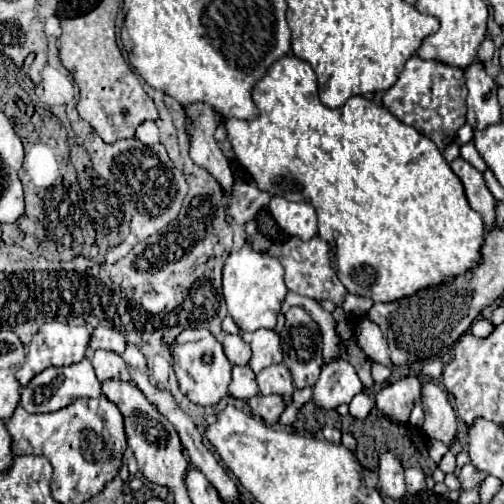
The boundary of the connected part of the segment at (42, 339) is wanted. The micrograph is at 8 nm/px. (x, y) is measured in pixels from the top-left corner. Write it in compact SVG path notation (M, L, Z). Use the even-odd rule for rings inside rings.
M50 322L44 324L32 338L30 346L28 346L28 354L26 354L26 362L22 364L22 368L16 372L16 380L20 386L28 386L28 382L40 374L42 370L50 368L50 366L70 366L80 362L86 356L86 348L90 344L92 338L92 330L88 326L70 326L70 324L60 324L60 322Z

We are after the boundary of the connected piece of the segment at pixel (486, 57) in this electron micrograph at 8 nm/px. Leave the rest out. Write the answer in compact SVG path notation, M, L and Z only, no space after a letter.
M486 36L478 50L478 58L480 58L480 62L488 64L492 60L492 56L494 56L494 40L492 40L492 36Z

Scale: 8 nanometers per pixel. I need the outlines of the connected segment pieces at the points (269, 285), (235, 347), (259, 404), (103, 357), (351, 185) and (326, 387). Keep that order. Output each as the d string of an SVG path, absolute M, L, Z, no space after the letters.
M246 242L238 252L232 252L226 258L222 276L222 294L228 306L228 314L234 318L240 330L256 332L258 328L276 326L276 316L280 314L280 306L288 292L284 284L284 268L276 256L254 250L252 244Z
M226 334L222 344L230 364L248 364L248 358L252 356L252 352L248 350L248 344L240 338L240 334Z
M258 394L258 396L252 396L252 398L248 400L248 406L250 406L250 410L252 410L256 416L264 418L268 424L276 424L276 422L280 420L280 414L282 414L284 408L286 408L284 396L280 396L280 394L270 394L270 396Z
M94 350L94 352L90 352L90 362L92 362L94 372L96 372L100 382L104 382L108 378L130 380L130 374L128 374L128 368L126 368L122 356L118 356L112 350Z
M286 54L280 60L276 60L268 70L262 80L258 80L252 88L252 98L258 108L258 118L254 120L236 120L236 118L226 118L224 128L230 138L232 150L236 160L248 170L252 176L254 184L268 192L270 196L280 196L292 202L310 202L316 208L318 214L318 236L326 242L332 242L332 268L338 274L340 282L346 286L350 294L356 296L368 296L374 302L392 302L400 300L404 296L410 296L422 288L440 284L456 274L464 274L464 270L470 270L474 264L480 262L480 246L484 242L484 226L482 218L478 212L474 212L468 206L464 188L460 178L450 170L448 162L436 148L436 144L416 132L412 126L404 126L400 120L396 120L384 106L376 106L374 102L362 98L362 96L352 96L344 106L340 108L326 108L320 98L318 98L318 88L316 88L316 74L308 66L308 62L296 58L294 54Z
M334 360L322 368L318 382L314 384L312 402L320 408L336 408L340 404L350 404L350 400L362 392L364 386L346 360Z

